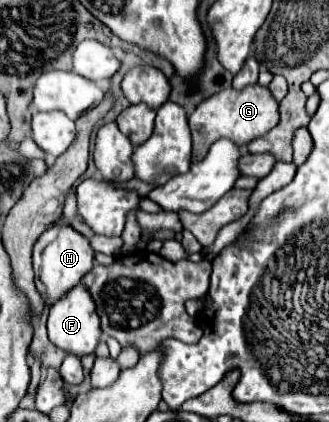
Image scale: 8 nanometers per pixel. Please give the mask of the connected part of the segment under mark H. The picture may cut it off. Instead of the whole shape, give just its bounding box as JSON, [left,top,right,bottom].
[33,224,93,304]

